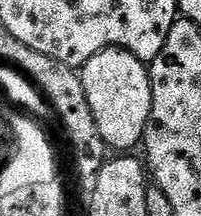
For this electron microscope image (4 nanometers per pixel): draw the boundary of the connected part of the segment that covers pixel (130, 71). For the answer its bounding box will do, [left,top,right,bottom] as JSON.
[79,48,152,153]

